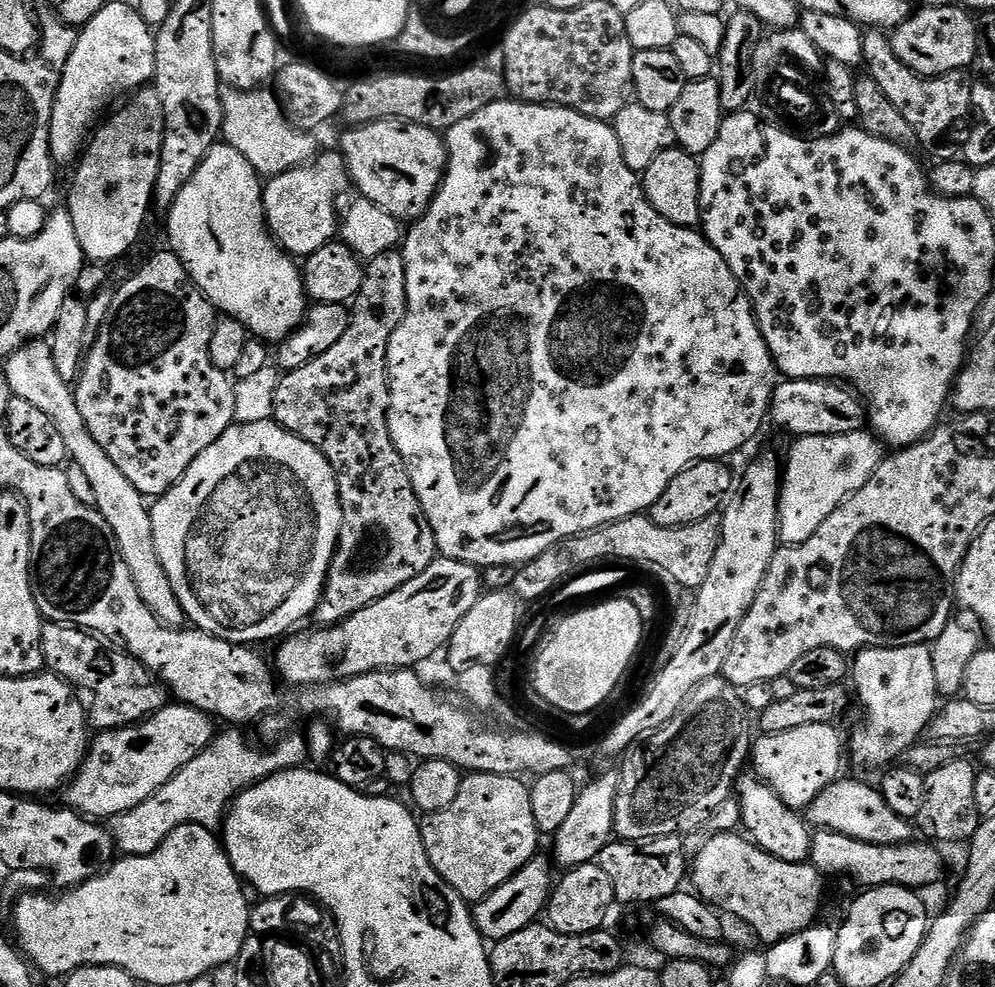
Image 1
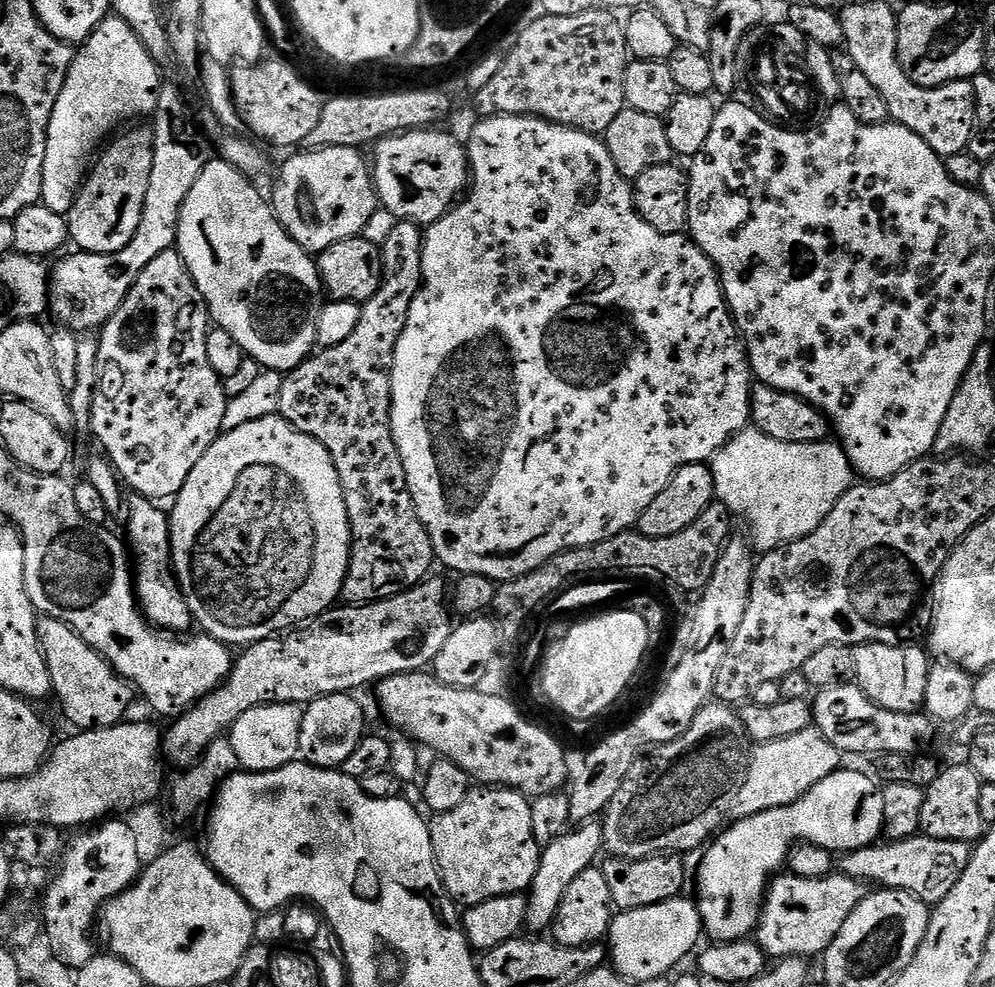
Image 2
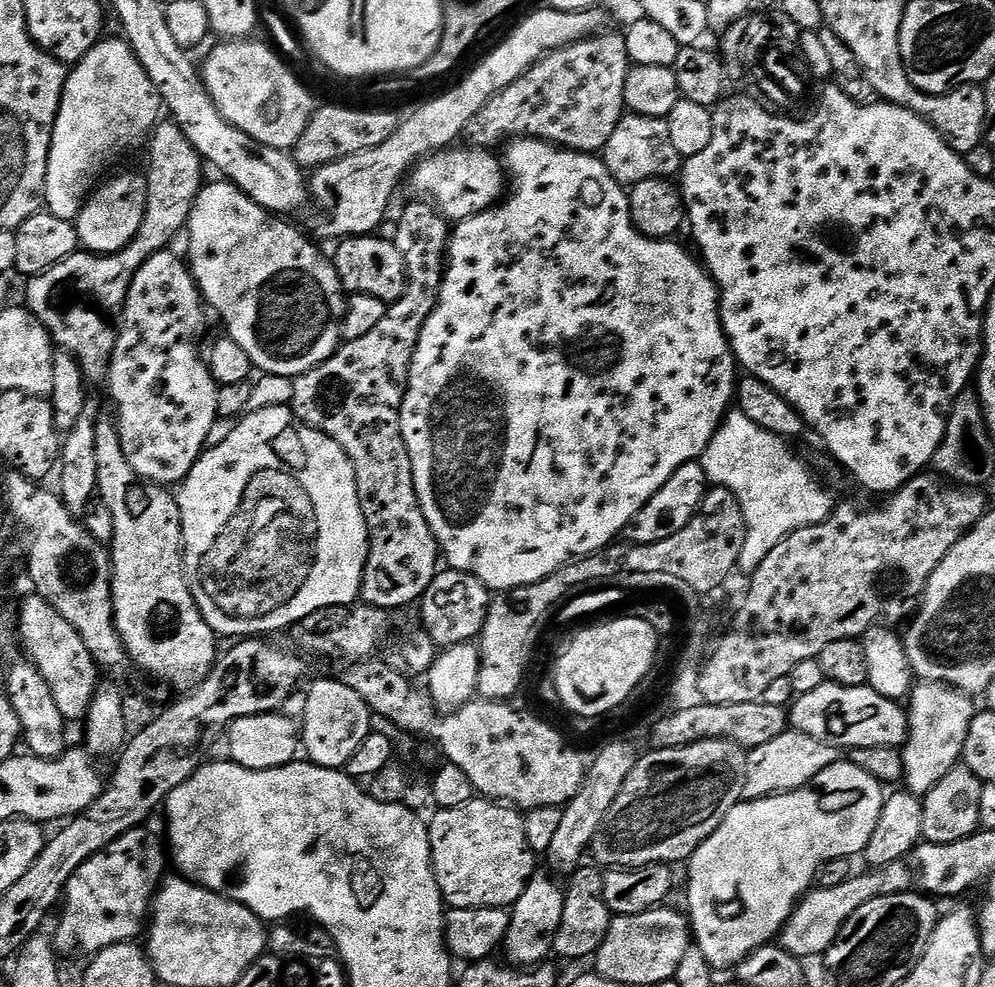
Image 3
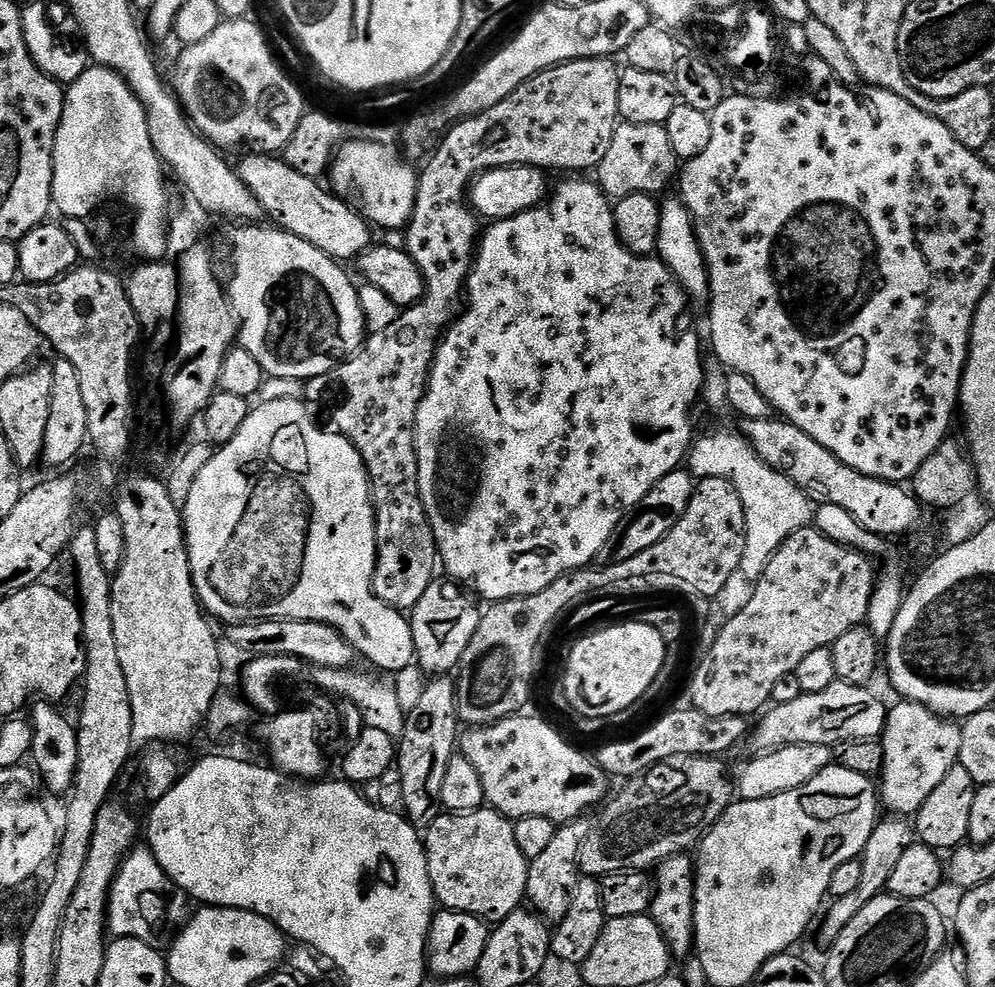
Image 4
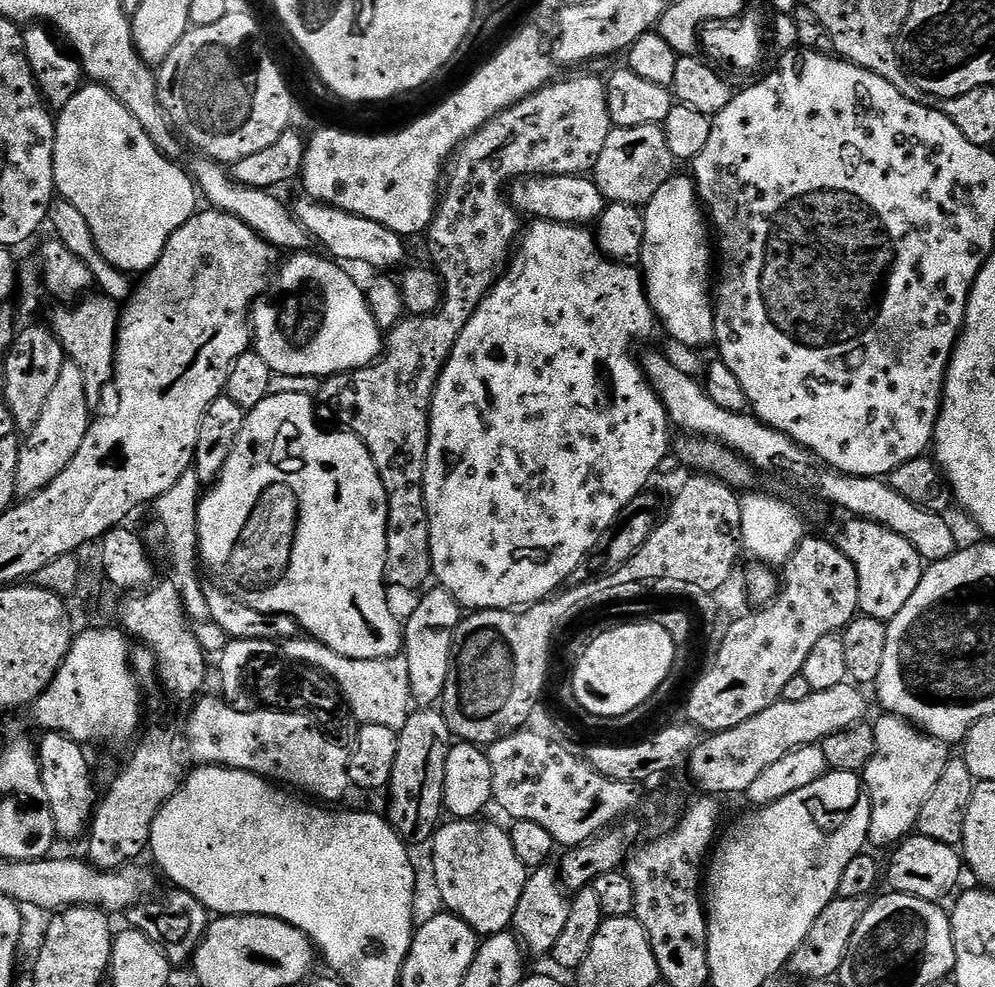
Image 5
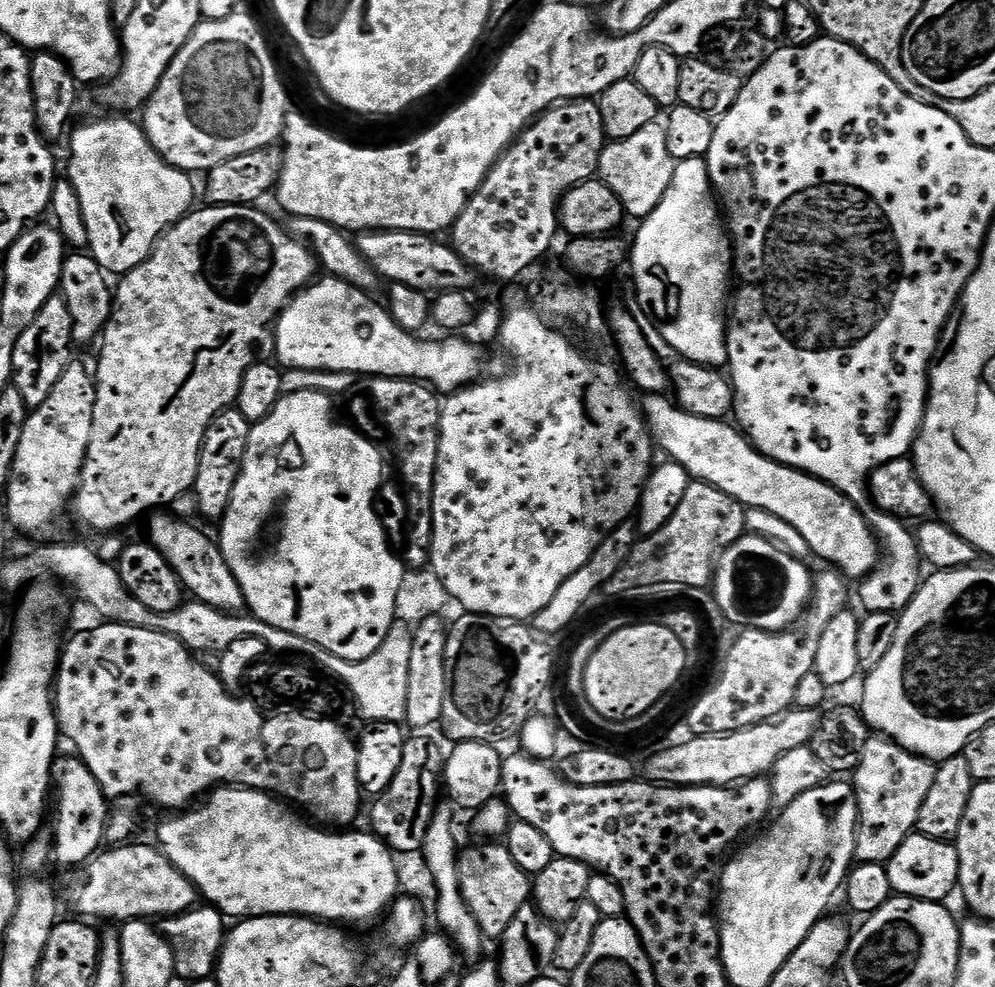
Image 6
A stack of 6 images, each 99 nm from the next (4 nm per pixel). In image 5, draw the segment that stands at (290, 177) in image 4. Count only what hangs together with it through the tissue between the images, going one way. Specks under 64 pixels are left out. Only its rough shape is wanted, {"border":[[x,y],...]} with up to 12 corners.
{"border":[[319,200],[294,204],[331,259],[399,269],[405,237]]}

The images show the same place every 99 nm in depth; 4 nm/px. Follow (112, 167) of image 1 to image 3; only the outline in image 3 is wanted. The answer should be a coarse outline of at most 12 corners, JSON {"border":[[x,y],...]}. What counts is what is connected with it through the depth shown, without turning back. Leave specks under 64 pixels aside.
{"border":[[136,172],[105,179],[74,221],[87,251],[122,250],[148,209]]}

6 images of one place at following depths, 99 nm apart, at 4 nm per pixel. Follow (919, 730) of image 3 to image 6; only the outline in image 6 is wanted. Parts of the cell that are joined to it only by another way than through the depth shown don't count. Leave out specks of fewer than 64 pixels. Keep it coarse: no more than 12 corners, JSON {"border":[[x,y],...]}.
{"border":[[879,734],[854,770],[855,859],[913,835],[936,764]]}

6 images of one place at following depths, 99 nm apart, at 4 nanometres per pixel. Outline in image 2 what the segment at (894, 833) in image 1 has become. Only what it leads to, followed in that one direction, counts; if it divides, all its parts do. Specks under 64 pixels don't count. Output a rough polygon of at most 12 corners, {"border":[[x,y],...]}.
{"border":[[822,778],[739,817],[703,849],[694,899],[713,941],[755,933],[798,842],[847,854],[881,839],[881,789]]}

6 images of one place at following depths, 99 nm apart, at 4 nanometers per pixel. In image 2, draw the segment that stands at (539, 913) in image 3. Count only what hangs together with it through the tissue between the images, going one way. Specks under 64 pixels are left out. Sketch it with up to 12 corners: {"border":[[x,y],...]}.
{"border":[[585,822],[543,845],[525,925],[551,929],[562,894],[604,848]]}

